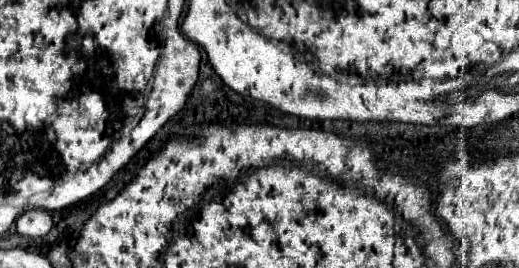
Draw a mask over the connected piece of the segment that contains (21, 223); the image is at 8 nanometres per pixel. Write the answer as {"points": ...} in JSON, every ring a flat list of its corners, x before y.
{"points":[[28,210,16,220,18,234,30,238,46,236,50,228,52,228,52,216,46,210]]}

